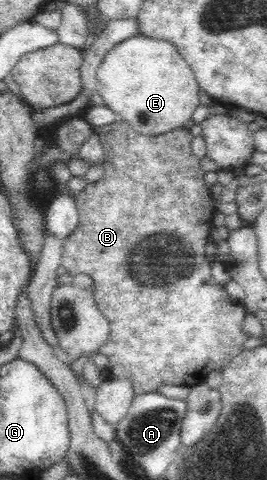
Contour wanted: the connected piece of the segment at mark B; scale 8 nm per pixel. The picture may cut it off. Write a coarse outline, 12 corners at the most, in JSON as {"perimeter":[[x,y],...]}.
{"perimeter":[[183,126],[94,129],[61,265],[135,395],[242,353]]}

